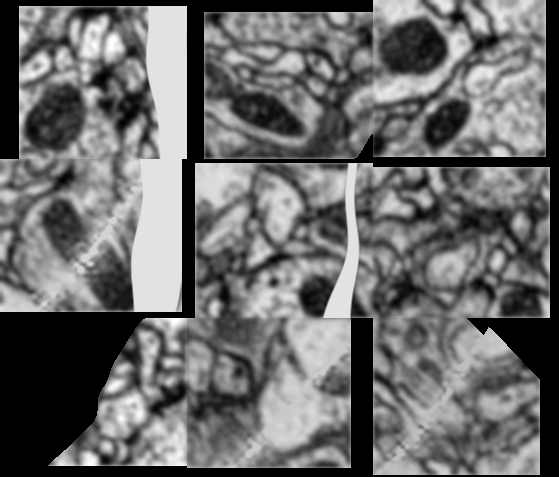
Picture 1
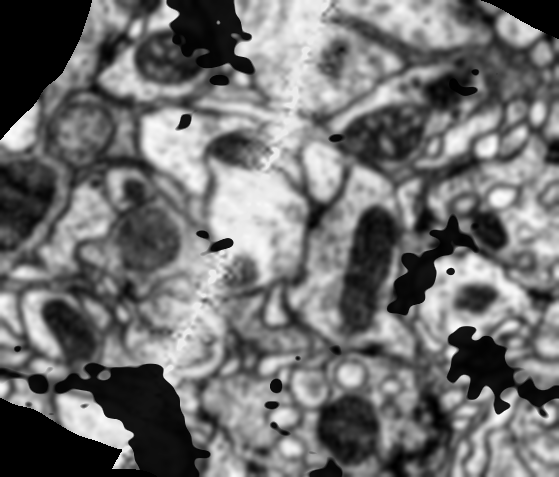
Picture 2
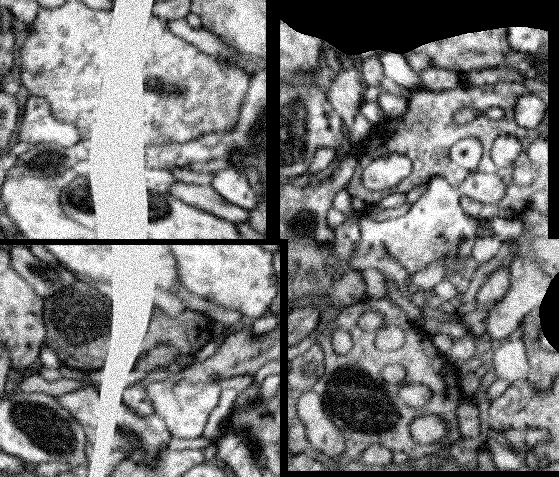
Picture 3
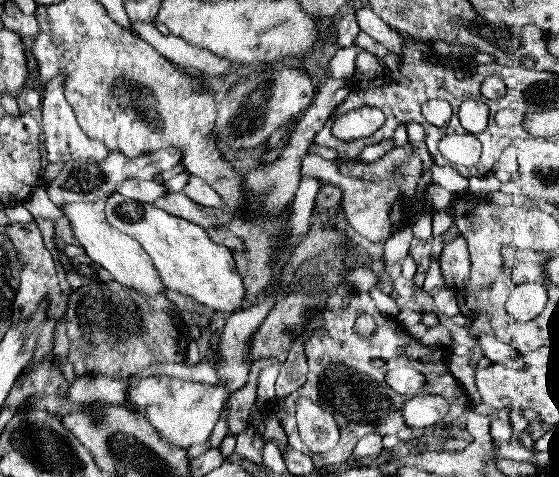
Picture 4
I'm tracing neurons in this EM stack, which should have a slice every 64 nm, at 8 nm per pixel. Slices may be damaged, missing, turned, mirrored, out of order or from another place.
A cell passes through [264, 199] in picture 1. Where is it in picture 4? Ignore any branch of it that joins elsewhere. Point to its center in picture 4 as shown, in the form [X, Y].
[197, 191]

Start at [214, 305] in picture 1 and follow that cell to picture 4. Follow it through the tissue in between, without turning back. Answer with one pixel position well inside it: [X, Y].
[63, 139]

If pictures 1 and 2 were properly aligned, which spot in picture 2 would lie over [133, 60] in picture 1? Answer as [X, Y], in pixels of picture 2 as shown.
[437, 454]

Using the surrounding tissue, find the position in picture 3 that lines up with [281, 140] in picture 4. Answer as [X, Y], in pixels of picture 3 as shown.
[318, 176]

